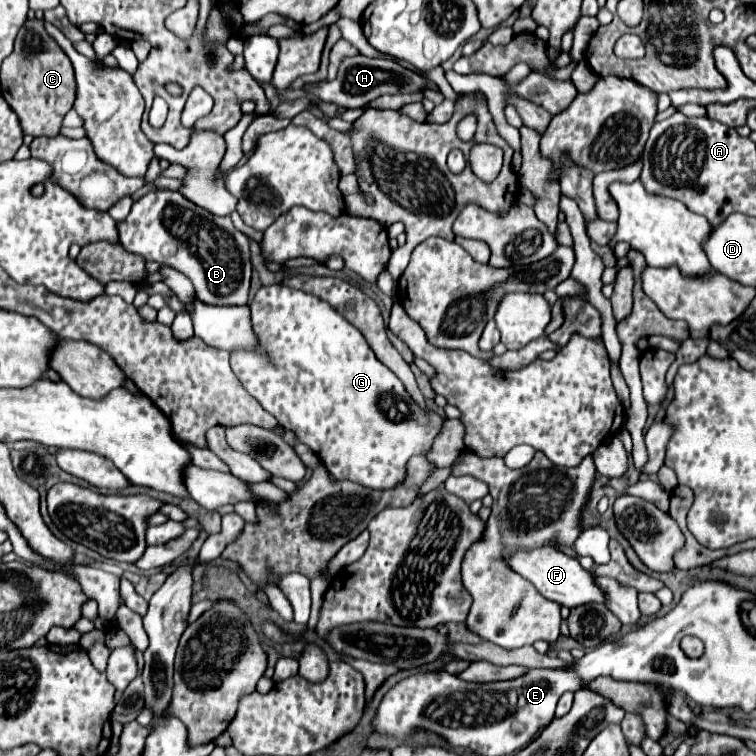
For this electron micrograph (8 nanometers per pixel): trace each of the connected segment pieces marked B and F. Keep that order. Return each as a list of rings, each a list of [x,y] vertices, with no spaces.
[[[155,190],[139,198],[117,228],[121,246],[127,252],[183,272],[193,282],[199,300],[219,306],[247,304],[251,282],[249,238],[233,226],[229,216],[209,214],[201,206],[187,202],[179,192]]]
[[[543,548],[543,550],[521,550],[517,552],[511,560],[509,566],[519,572],[523,578],[527,578],[545,598],[555,600],[567,608],[583,606],[589,602],[599,602],[605,604],[605,594],[603,588],[595,582],[593,572],[585,570],[577,558],[571,558],[559,550]]]

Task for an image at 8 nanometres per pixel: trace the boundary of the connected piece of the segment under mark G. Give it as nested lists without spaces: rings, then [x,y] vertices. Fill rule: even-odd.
[[[273,284],[273,286],[263,286],[257,294],[255,294],[255,300],[251,302],[251,322],[253,322],[253,330],[259,338],[259,346],[255,352],[233,352],[231,354],[231,368],[235,372],[235,376],[241,380],[243,388],[269,412],[277,418],[277,422],[283,426],[283,428],[291,428],[297,432],[299,436],[299,442],[309,446],[319,458],[323,458],[323,462],[327,464],[327,468],[331,470],[331,474],[337,478],[337,480],[351,480],[351,482],[359,482],[361,486],[367,486],[371,490],[391,490],[399,484],[405,482],[407,478],[407,462],[411,456],[417,456],[417,454],[425,454],[427,450],[431,450],[433,446],[433,440],[435,436],[439,436],[445,420],[443,416],[439,416],[437,412],[433,410],[425,410],[421,406],[415,406],[415,400],[405,392],[405,386],[403,382],[387,368],[383,366],[377,356],[373,354],[373,350],[369,348],[367,340],[363,338],[363,334],[353,326],[349,324],[339,312],[335,312],[327,302],[319,300],[317,296],[311,296],[311,294],[305,294],[301,290],[293,290],[293,288],[287,288],[287,286],[279,286],[279,284]]]

